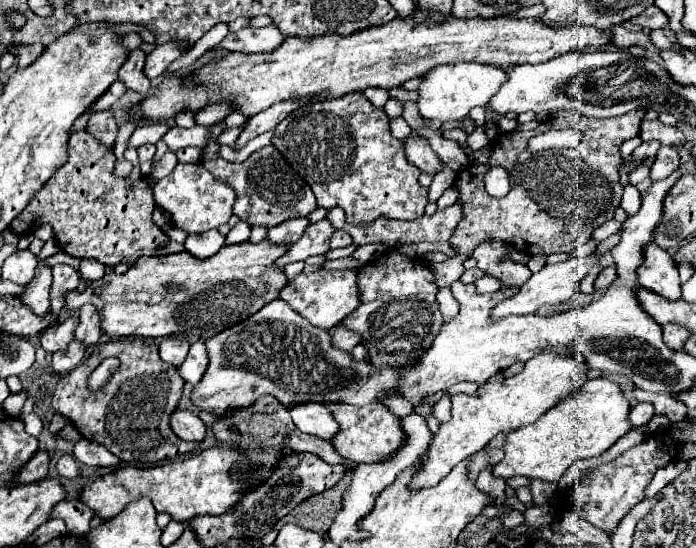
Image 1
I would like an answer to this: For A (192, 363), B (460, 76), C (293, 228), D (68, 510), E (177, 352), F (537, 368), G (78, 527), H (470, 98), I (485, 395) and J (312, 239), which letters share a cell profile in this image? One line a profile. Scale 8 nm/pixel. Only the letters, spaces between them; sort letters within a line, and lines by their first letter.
A
B H
C
D G
E
F I
J

